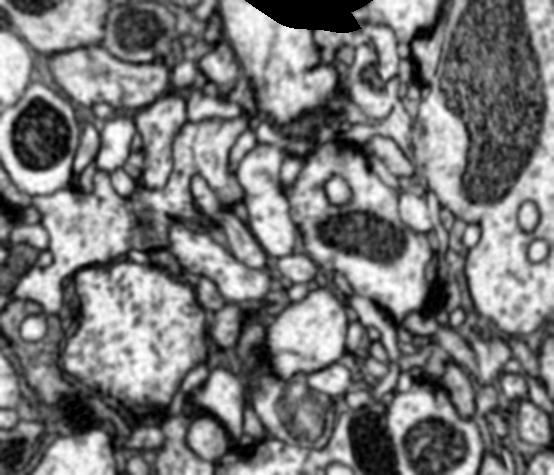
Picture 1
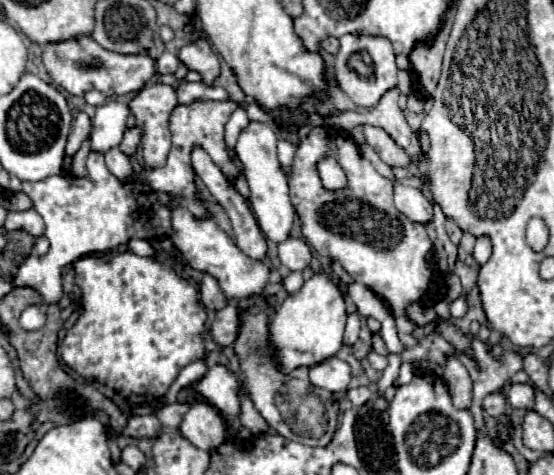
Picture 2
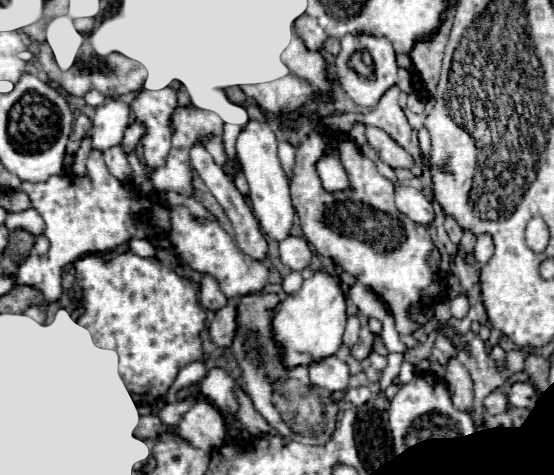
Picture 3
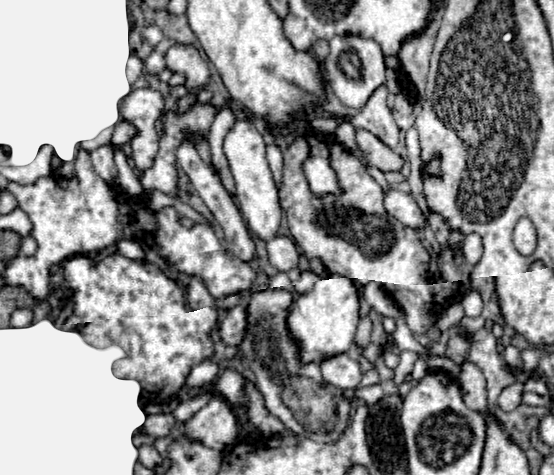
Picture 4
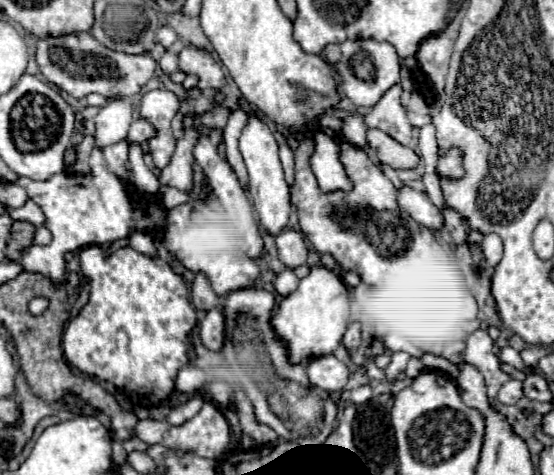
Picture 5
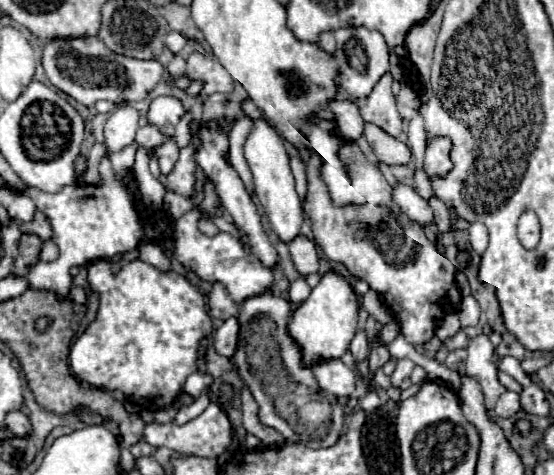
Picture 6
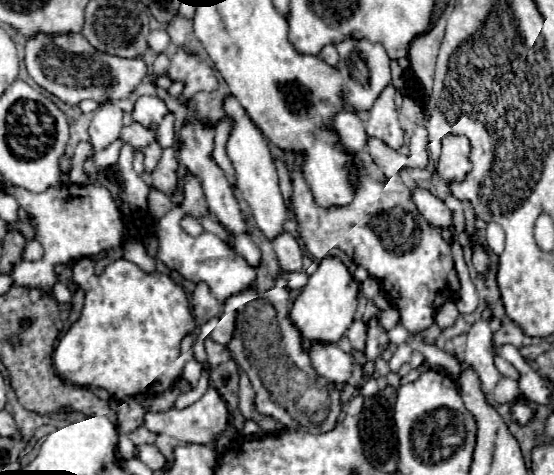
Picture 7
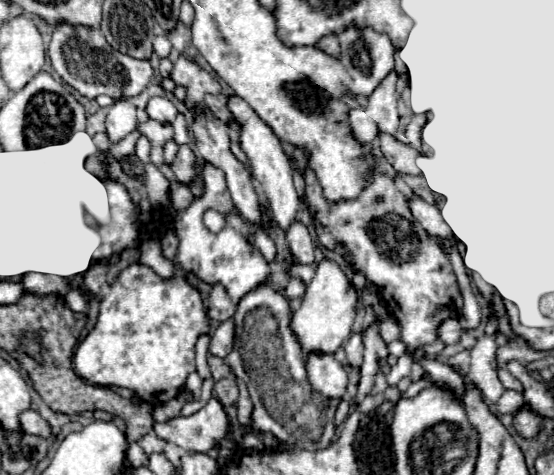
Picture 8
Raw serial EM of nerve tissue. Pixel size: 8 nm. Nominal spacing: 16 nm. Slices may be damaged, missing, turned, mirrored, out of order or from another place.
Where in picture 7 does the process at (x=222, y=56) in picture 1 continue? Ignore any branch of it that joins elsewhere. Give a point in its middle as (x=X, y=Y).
(x=188, y=68)

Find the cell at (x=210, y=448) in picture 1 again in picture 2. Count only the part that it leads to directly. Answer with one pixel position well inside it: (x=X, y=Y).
(x=203, y=427)

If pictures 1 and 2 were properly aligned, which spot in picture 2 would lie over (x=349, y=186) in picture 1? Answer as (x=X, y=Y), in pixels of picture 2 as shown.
(x=342, y=171)

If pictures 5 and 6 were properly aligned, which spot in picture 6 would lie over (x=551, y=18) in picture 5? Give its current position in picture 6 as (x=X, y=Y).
(x=530, y=10)

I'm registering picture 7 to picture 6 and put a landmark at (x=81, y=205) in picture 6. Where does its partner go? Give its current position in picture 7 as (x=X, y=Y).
(x=65, y=204)

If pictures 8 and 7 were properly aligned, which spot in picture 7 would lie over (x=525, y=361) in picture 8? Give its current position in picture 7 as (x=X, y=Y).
(x=520, y=346)

